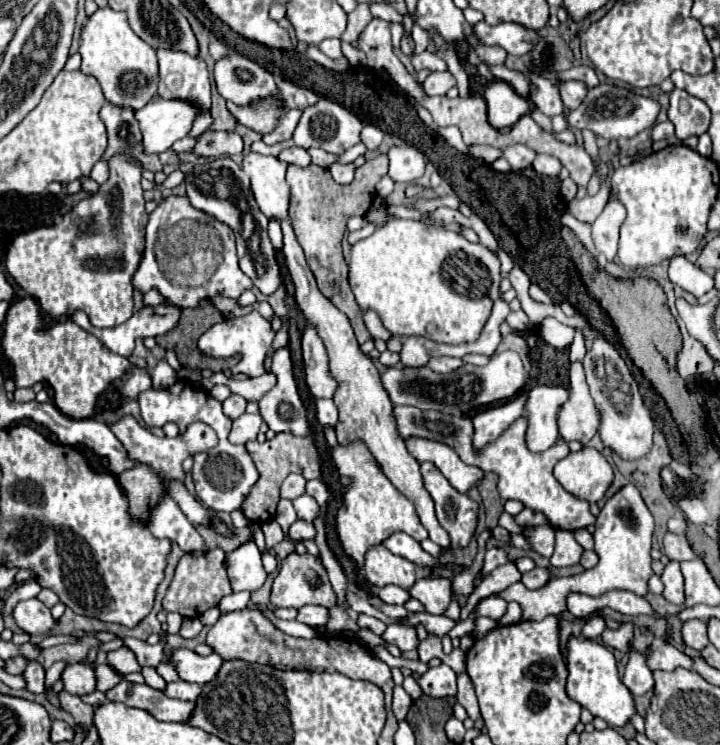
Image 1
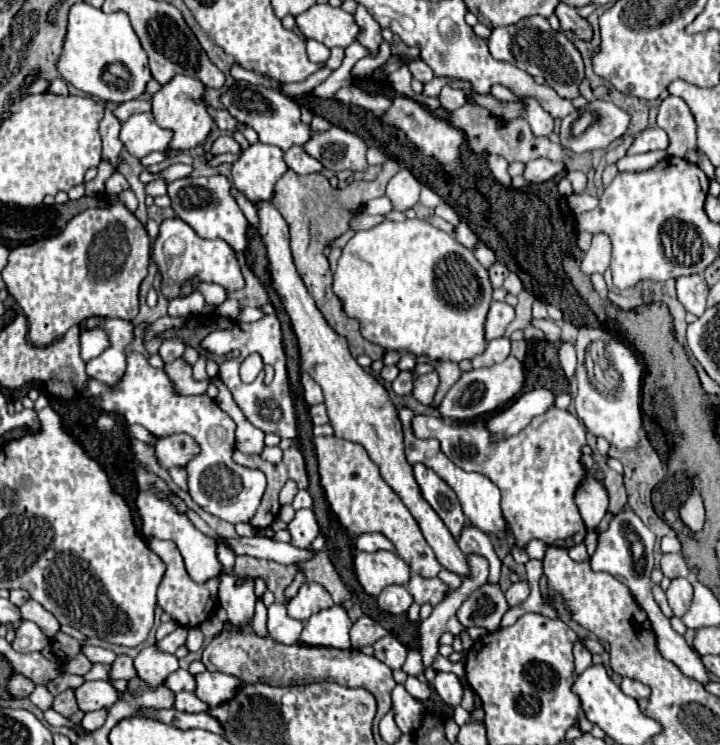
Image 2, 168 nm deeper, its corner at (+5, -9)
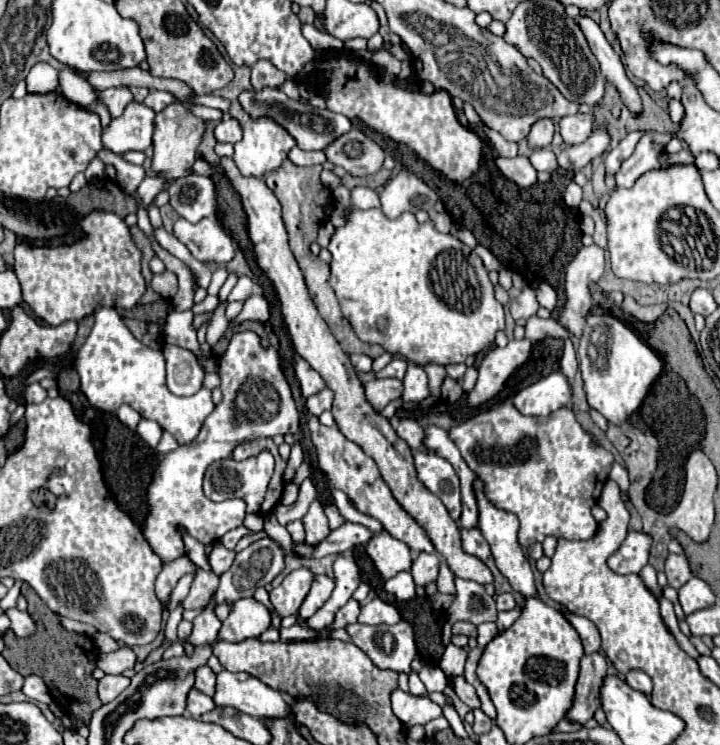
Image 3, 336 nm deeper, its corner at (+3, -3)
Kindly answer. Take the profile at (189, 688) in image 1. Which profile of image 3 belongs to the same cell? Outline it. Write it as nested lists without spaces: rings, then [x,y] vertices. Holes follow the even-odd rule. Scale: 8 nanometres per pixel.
[[[193,688],[189,692],[189,696],[187,696],[187,714],[191,714],[193,718],[199,718],[201,714],[205,714],[205,712],[209,712],[213,708],[215,708],[215,704],[213,704],[211,696],[199,692],[197,688]]]

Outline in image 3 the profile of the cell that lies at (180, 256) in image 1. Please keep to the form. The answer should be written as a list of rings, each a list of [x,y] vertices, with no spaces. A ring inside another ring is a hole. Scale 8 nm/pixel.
[[[179,218],[173,226],[173,236],[183,242],[197,260],[227,264],[235,258],[233,240],[215,218],[205,218],[197,224]]]

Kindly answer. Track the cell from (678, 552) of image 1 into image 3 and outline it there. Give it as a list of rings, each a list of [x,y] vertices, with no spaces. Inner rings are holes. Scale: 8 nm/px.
[[[669,554],[665,560],[665,574],[667,574],[667,582],[669,586],[673,586],[675,590],[681,588],[693,574],[689,568],[689,562],[683,554]]]

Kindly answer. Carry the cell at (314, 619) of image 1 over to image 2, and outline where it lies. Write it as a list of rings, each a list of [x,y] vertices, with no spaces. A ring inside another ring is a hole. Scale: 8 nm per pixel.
[[[341,606],[321,610],[307,620],[301,632],[301,642],[325,648],[351,648],[349,642],[351,624],[353,622],[349,620],[347,610]]]

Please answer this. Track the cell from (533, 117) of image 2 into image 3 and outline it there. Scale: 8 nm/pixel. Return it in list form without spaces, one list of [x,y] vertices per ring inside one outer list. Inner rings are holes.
[[[537,120],[537,124],[533,124],[527,140],[531,146],[535,148],[547,148],[553,140],[553,120]]]

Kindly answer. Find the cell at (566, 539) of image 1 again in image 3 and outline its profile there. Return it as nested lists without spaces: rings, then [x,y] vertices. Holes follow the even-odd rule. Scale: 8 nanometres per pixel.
[[[455,576],[457,586],[457,598],[447,610],[447,622],[443,628],[443,644],[447,646],[451,640],[451,626],[459,620],[471,622],[471,624],[483,624],[483,622],[497,622],[497,604],[495,598],[485,592],[485,588],[471,580],[461,580]]]

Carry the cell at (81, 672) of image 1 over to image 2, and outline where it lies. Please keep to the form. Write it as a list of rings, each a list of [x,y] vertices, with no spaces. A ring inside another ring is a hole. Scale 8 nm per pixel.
[[[97,680],[97,682],[85,682],[83,686],[79,686],[75,690],[77,694],[77,702],[79,708],[83,712],[93,712],[93,710],[101,710],[107,708],[111,704],[117,702],[119,692],[105,680]]]

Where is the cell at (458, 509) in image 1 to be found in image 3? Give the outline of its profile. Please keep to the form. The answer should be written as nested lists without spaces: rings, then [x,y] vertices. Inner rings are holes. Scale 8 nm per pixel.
[[[417,452],[415,468],[417,468],[419,480],[445,504],[445,508],[449,510],[449,516],[453,520],[459,520],[459,516],[461,516],[461,488],[459,488],[459,480],[457,480],[453,466],[437,454]]]

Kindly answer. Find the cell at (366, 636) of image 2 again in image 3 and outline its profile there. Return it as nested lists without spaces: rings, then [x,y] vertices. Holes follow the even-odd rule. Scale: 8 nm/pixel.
[[[373,598],[369,604],[365,604],[361,608],[361,614],[357,618],[357,622],[361,624],[369,624],[369,626],[377,626],[377,624],[397,624],[401,620],[397,608],[393,604],[383,602],[381,598]]]

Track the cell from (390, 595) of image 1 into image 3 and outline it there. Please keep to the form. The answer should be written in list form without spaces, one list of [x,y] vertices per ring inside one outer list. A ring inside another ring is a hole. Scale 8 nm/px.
[[[401,572],[385,582],[387,594],[391,594],[395,600],[413,600],[415,598],[415,584],[409,572]]]

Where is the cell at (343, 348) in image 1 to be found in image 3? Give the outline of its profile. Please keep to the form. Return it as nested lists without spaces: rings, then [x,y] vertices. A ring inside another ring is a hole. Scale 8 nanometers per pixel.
[[[221,158],[219,164],[225,170],[227,178],[231,180],[233,188],[241,196],[243,208],[247,212],[249,238],[251,238],[251,242],[255,246],[253,250],[257,254],[257,264],[267,274],[267,278],[273,282],[273,286],[277,290],[283,318],[285,318],[285,324],[289,328],[289,336],[293,340],[295,352],[303,360],[307,360],[313,370],[317,370],[321,374],[321,378],[325,380],[325,386],[335,396],[331,412],[333,412],[333,418],[335,418],[339,430],[343,432],[345,438],[359,444],[363,448],[363,452],[375,460],[375,464],[379,466],[381,476],[389,484],[395,500],[417,520],[417,524],[421,524],[425,528],[437,554],[445,558],[445,562],[449,564],[449,568],[455,576],[465,578],[465,580],[475,580],[477,584],[493,582],[491,570],[479,558],[463,552],[457,522],[449,516],[449,512],[441,504],[441,500],[433,492],[429,492],[421,484],[421,480],[417,478],[411,448],[397,436],[389,418],[385,418],[381,412],[377,412],[369,404],[369,400],[365,400],[365,390],[363,390],[363,384],[357,376],[357,370],[353,368],[353,364],[349,364],[349,356],[341,350],[341,346],[337,344],[337,338],[329,332],[325,320],[317,312],[317,308],[315,308],[315,304],[307,292],[303,274],[301,274],[297,260],[295,260],[295,256],[289,248],[289,242],[287,242],[287,230],[285,230],[285,224],[281,218],[279,200],[275,198],[275,194],[269,190],[269,186],[261,178],[241,176],[241,172],[237,170],[237,166],[231,158]]]

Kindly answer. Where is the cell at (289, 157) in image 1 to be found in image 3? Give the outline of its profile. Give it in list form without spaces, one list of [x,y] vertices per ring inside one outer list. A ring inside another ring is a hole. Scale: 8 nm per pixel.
[[[295,146],[289,152],[289,160],[295,162],[297,166],[313,166],[313,164],[323,164],[327,158],[321,150],[301,150]]]

